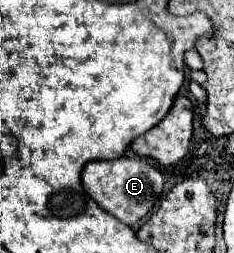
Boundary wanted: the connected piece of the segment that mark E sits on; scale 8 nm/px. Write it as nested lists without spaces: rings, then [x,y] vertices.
[[[119,157],[115,161],[89,161],[81,173],[85,193],[109,215],[125,225],[139,223],[155,205],[163,191],[163,175],[151,163],[137,157]]]

